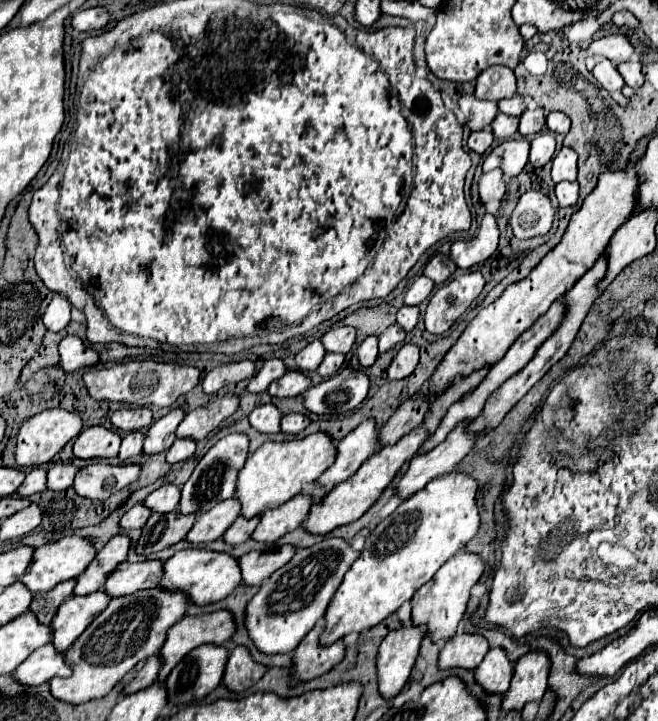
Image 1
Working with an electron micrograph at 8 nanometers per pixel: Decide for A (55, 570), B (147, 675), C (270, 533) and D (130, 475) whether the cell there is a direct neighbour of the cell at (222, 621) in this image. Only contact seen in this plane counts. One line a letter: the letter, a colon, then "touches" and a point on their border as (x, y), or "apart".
A: apart
B: touches (162, 666)
C: apart
D: apart

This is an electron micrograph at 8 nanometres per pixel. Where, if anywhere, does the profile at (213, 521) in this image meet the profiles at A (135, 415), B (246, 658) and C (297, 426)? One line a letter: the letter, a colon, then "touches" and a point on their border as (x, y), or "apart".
A: apart
B: apart
C: apart

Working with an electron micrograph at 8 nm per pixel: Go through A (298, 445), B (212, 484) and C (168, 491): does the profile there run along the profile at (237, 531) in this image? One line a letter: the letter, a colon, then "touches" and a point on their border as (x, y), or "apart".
A: touches (249, 517)
B: apart
C: apart

